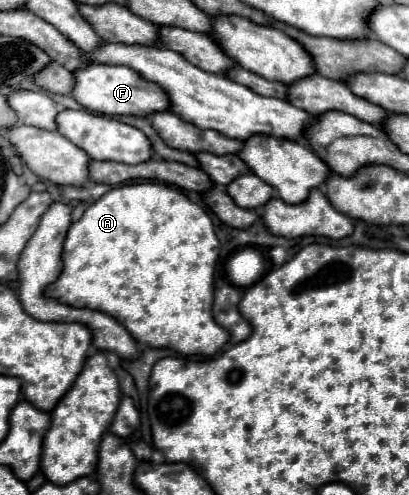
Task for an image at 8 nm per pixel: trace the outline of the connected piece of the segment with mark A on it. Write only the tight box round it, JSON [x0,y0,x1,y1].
[45,182,229,358]

